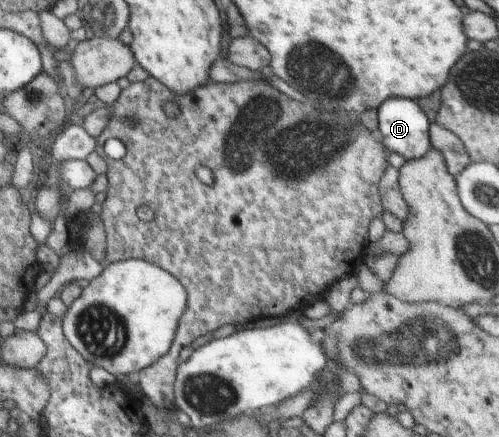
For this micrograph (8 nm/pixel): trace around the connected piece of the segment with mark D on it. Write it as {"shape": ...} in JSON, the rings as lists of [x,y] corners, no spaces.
{"shape":[[[404,97],[386,99],[376,111],[378,140],[406,161],[423,157],[430,149],[428,120],[416,102]]]}

